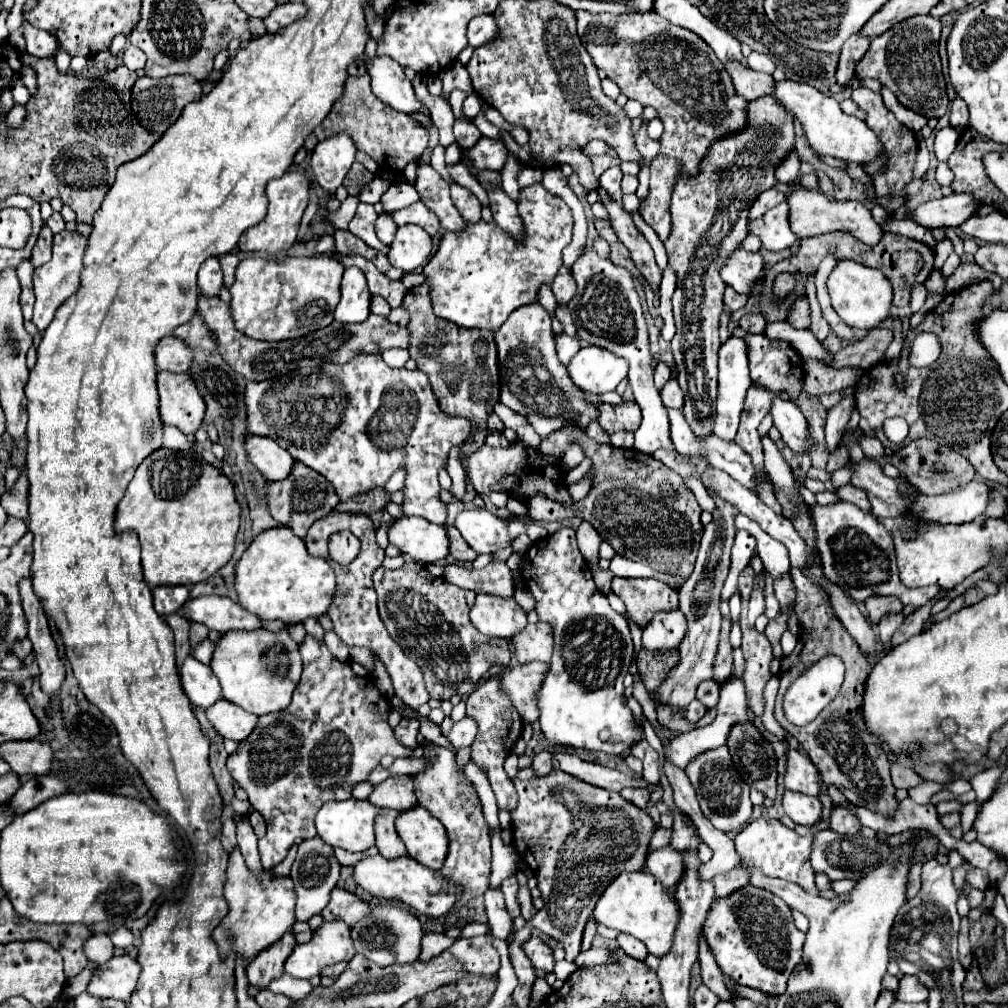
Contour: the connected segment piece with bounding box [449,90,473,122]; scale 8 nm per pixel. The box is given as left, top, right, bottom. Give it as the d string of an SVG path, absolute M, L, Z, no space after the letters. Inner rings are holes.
M453 90L453 92L451 92L451 96L449 96L449 104L451 104L453 114L455 114L455 118L457 118L457 120L473 122L469 116L465 116L465 114L461 112L461 100L465 100L465 98L467 98L467 94L465 94L465 92L461 92L461 90Z

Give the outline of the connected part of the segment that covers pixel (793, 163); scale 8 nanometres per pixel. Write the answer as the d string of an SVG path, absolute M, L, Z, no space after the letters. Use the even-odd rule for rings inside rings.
M791 152L777 168L777 182L793 182L799 176L799 166L801 166L801 162L799 162L797 154Z

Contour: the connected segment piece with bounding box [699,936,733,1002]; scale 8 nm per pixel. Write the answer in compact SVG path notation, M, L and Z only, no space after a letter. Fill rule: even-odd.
M701 936L699 940L699 964L701 964L701 978L703 982L721 998L721 1000L729 1000L733 1002L733 994L729 992L729 986L727 986L727 980L725 976L719 972L715 960L713 960L713 954L705 942L705 938Z

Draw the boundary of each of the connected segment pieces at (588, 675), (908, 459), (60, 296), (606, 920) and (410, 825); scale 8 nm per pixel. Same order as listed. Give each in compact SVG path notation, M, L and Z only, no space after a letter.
M561 528L555 534L531 544L531 548L523 554L521 562L525 582L531 594L535 596L535 612L539 620L549 620L555 638L549 670L535 694L543 736L551 744L583 750L603 750L607 754L619 756L623 750L627 750L633 742L641 738L641 730L637 724L633 724L635 720L625 704L623 694L623 678L629 672L633 658L633 640L627 620L617 614L609 606L607 596L597 590L593 574L579 552L573 528Z
M929 438L911 440L907 446L893 452L891 464L901 474L905 474L907 480L911 484L915 484L923 494L931 494L931 496L941 496L941 494L953 492L961 484L967 484L975 478L975 468L969 464L969 460L965 460L959 452L951 450L949 446L941 446Z
M61 230L53 238L53 258L33 272L33 286L35 286L35 298L37 298L33 324L39 330L45 330L49 326L49 322L53 320L55 310L59 308L59 304L63 304L63 300L73 296L77 292L77 288L81 286L79 274L83 270L83 252L87 248L87 242L89 242L87 236L83 236L79 232Z
M621 872L605 888L601 894L593 918L597 918L599 924L605 924L617 932L631 934L645 942L649 954L653 956L665 956L673 942L673 932L677 926L677 904L673 904L673 896L649 874L649 872Z
M417 804L417 808L409 808L409 812L401 812L397 816L397 820L395 820L395 826L397 826L397 834L405 842L407 854L411 858L415 858L417 862L421 862L423 866L427 866L431 870L439 870L441 868L441 864L445 860L445 854L447 854L447 834L445 834L443 824L439 824L429 814L427 808Z

